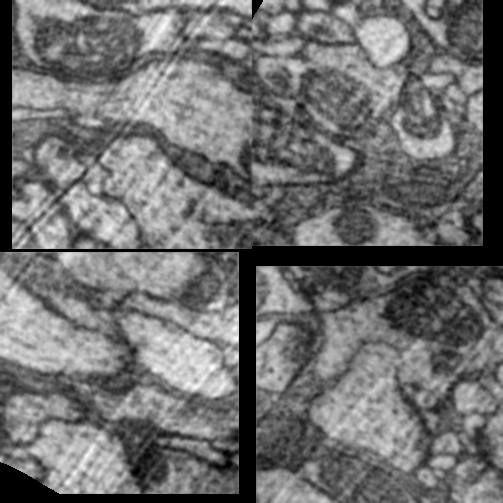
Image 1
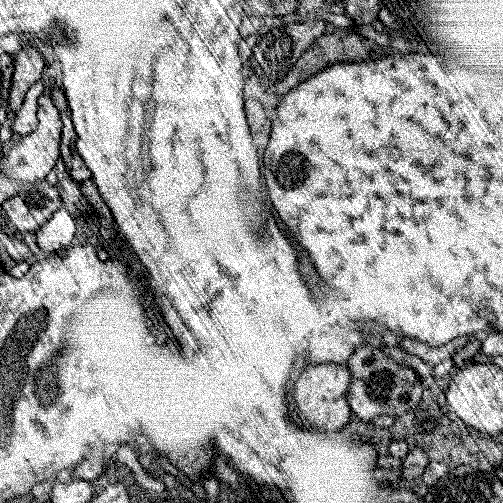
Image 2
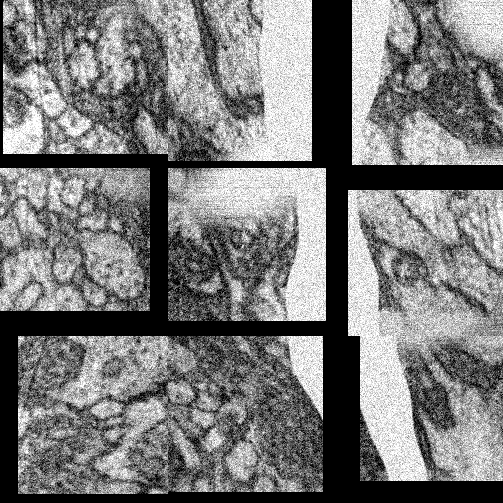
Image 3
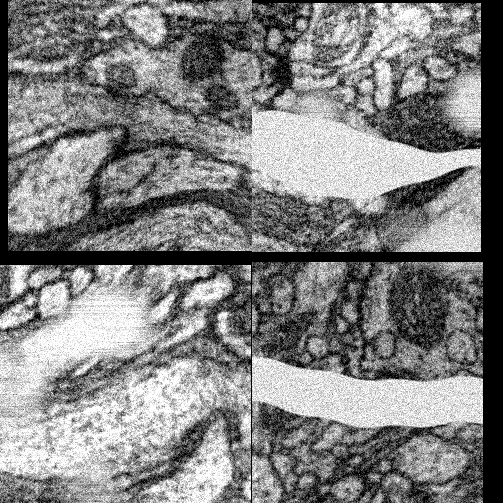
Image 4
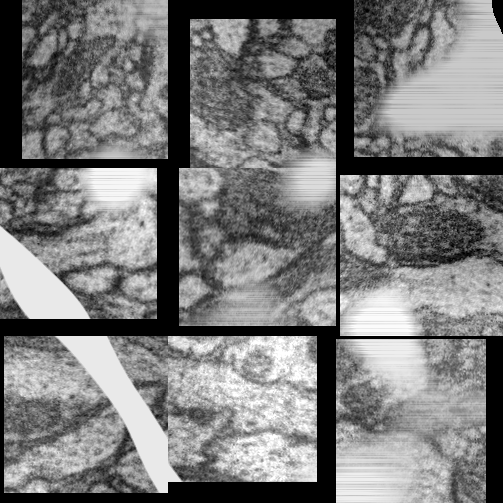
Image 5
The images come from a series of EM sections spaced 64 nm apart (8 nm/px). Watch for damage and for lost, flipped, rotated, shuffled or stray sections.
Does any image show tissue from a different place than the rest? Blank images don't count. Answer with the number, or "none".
2

